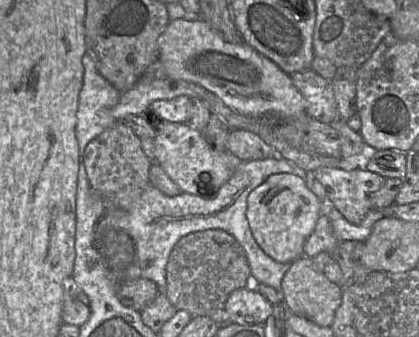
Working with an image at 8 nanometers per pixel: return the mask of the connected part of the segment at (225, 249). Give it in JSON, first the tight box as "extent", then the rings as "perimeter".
{"extent":[164,229,252,317],"perimeter":[[[210,229],[188,234],[175,244],[166,265],[164,292],[177,311],[187,311],[192,317],[207,316],[223,308],[233,291],[252,287],[250,282],[250,267],[239,242],[224,230]]]}

